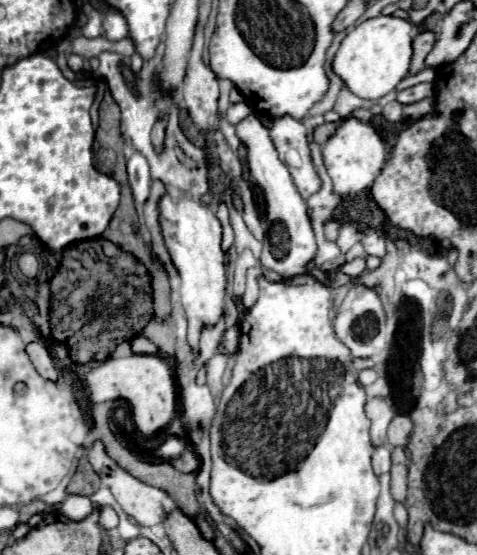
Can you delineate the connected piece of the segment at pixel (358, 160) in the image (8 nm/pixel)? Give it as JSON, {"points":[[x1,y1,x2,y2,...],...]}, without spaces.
{"points":[[346,118,322,146,322,156,334,184,334,194,346,198,346,196,356,196,372,186,372,182,386,164,386,144,370,122,362,122,358,118]]}

